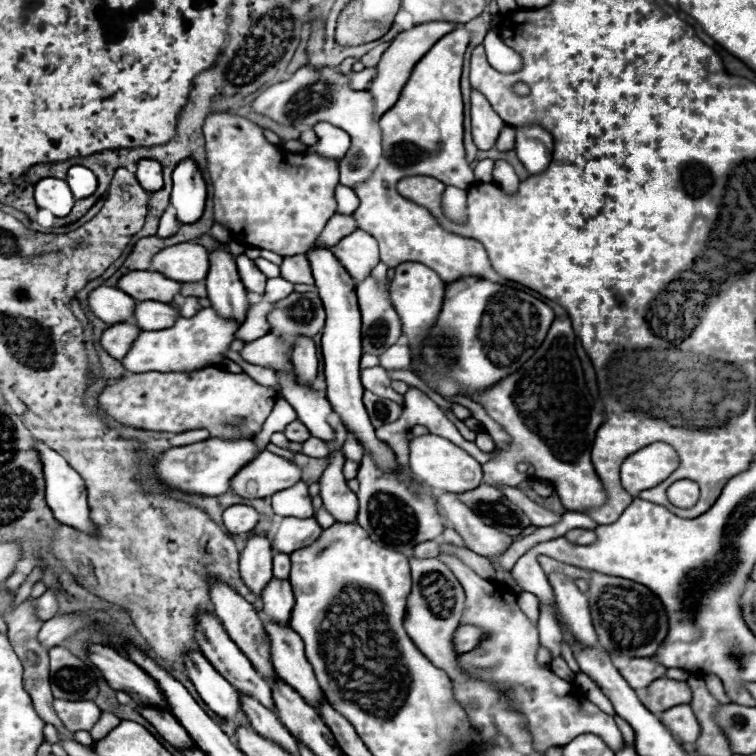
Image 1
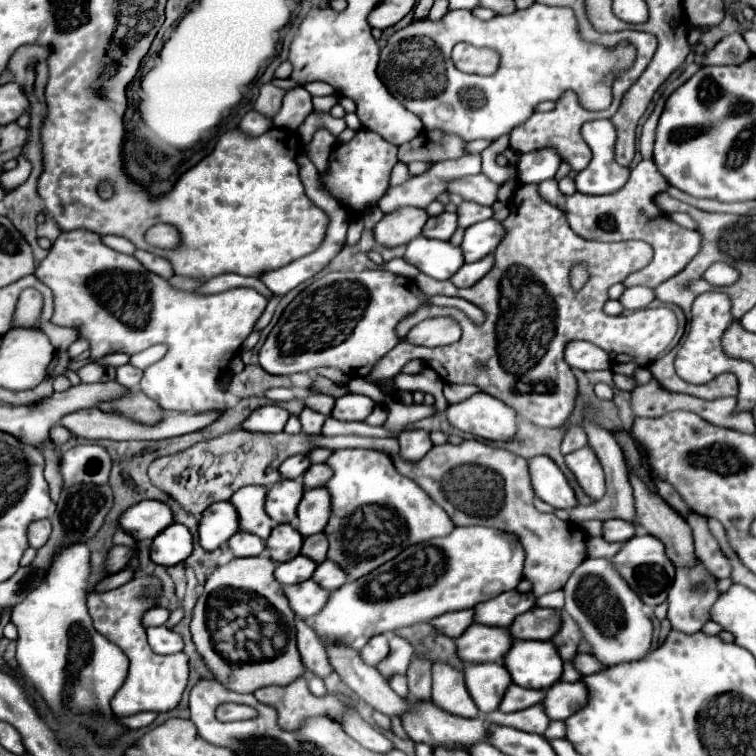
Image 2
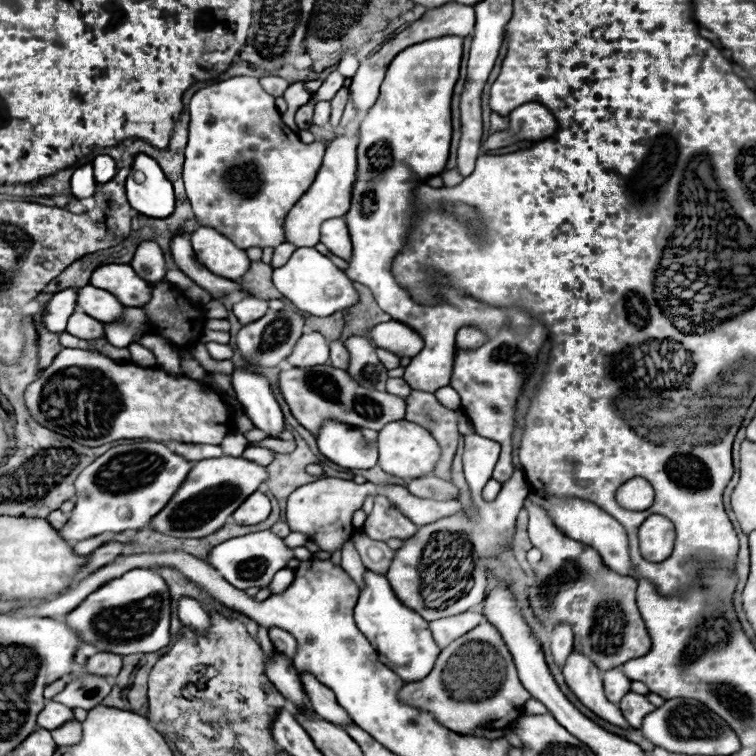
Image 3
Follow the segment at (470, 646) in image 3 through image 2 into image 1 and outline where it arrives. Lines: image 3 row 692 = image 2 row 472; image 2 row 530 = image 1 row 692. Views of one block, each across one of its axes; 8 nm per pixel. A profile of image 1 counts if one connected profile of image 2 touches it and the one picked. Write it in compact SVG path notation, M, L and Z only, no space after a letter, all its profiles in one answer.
M440 554L440 560L454 572L454 576L458 576L466 592L466 612L462 624L476 624L486 632L486 638L478 644L478 648L460 656L460 664L476 678L484 682L496 682L500 686L500 690L512 700L514 708L524 714L528 730L534 738L534 748L538 752L546 752L546 748L554 744L568 744L574 736L596 734L614 752L618 752L624 740L612 716L594 706L582 694L582 690L574 686L574 682L566 682L536 662L536 652L540 648L538 628L518 608L516 594L500 582L480 578L472 568L452 554Z

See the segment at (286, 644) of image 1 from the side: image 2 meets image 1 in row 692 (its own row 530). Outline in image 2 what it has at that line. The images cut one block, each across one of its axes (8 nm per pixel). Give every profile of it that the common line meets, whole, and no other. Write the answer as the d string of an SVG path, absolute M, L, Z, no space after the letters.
M320 486L306 490L298 504L298 532L302 536L318 534L326 528L330 520L330 492Z

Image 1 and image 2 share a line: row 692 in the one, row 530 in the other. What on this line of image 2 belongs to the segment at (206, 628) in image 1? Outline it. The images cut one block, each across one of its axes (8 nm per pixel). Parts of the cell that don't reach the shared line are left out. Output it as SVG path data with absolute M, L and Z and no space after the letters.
M244 486L230 498L240 516L240 530L254 532L264 540L270 536L274 528L274 520L270 520L270 516L264 510L266 492L266 486Z

